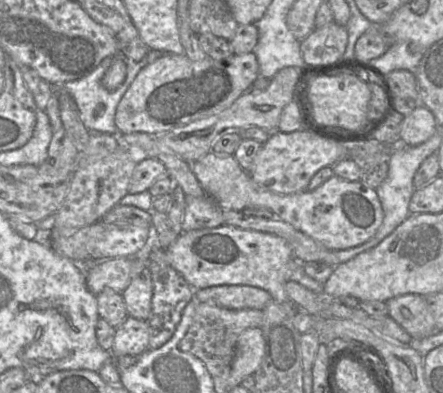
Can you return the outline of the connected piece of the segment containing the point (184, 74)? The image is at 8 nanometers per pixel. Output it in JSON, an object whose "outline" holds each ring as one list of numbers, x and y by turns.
{"outline":[[253,52,231,55,222,61,209,57,202,61,192,61,185,54,163,54,146,65,137,74,116,108,115,125,118,133,147,133,160,135,167,131,207,118,229,108,241,95,251,90,259,78,259,65]]}

